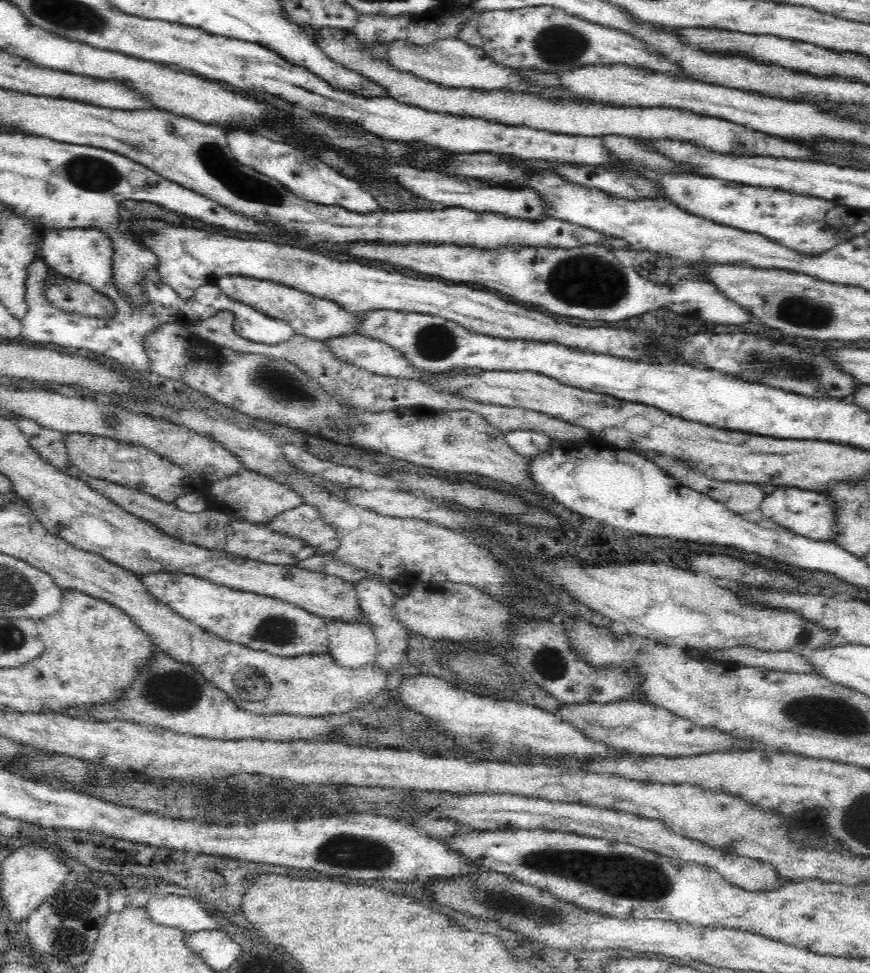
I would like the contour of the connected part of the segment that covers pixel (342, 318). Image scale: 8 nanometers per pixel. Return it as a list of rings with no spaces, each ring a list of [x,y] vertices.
[[[230,274],[220,276],[216,284],[220,291],[232,301],[252,307],[253,310],[274,320],[286,322],[293,328],[295,335],[304,336],[311,340],[326,341],[327,339],[352,335],[357,323],[361,320],[360,314],[351,314],[325,298],[314,297],[307,292],[276,284],[274,281],[258,280],[248,276]]]

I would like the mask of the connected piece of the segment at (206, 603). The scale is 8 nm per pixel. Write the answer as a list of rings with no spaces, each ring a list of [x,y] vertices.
[[[155,572],[141,575],[140,579],[159,602],[224,640],[274,656],[296,657],[328,651],[328,622],[306,609],[255,592],[228,588],[195,574]]]

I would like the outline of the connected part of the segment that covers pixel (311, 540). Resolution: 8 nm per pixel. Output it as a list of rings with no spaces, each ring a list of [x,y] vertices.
[[[302,504],[282,512],[264,523],[268,529],[289,537],[298,537],[312,547],[312,554],[334,553],[338,548],[336,531],[324,523],[318,509],[312,505]]]

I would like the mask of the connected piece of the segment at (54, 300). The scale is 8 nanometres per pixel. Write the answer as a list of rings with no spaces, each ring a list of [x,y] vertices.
[[[48,266],[44,278],[44,298],[52,307],[80,316],[110,317],[114,315],[112,300],[89,284],[60,274]]]

